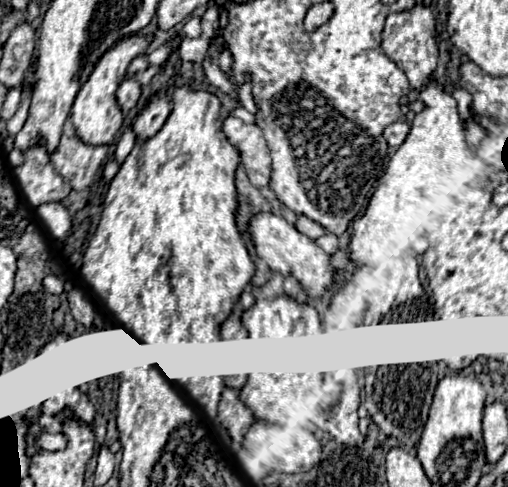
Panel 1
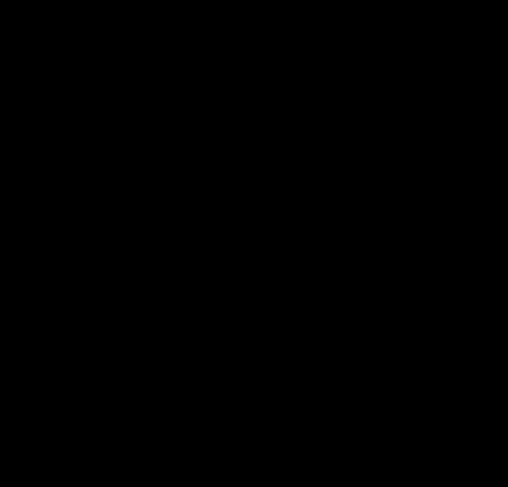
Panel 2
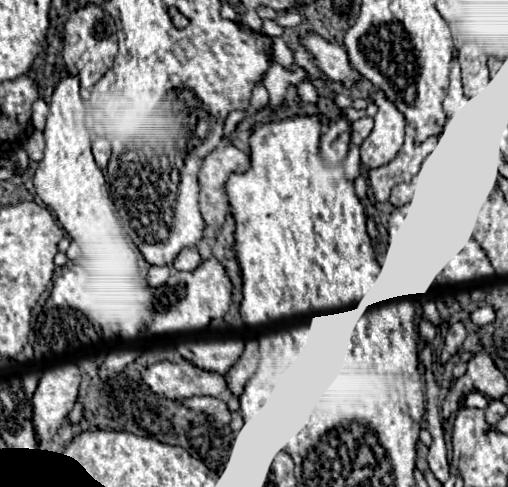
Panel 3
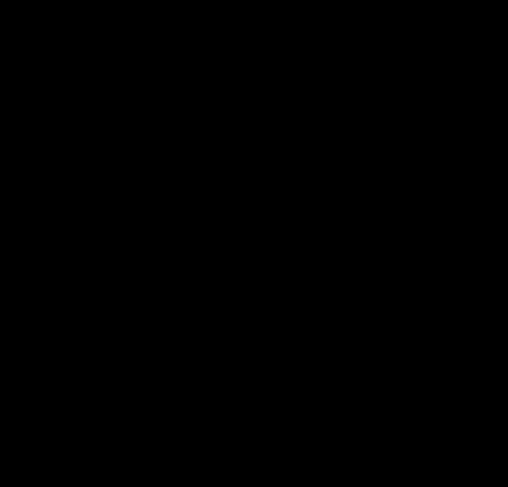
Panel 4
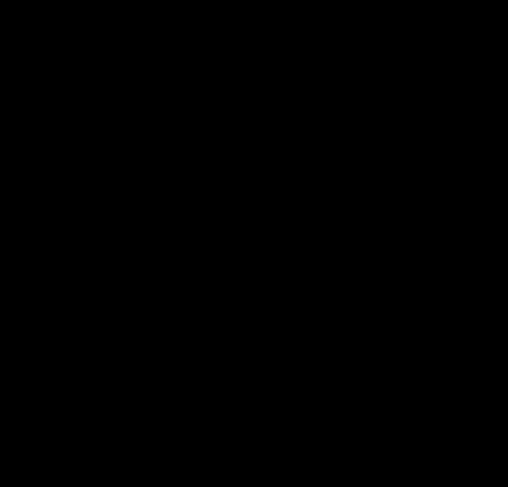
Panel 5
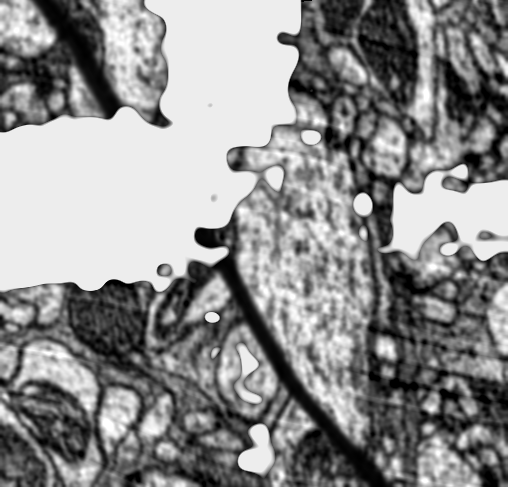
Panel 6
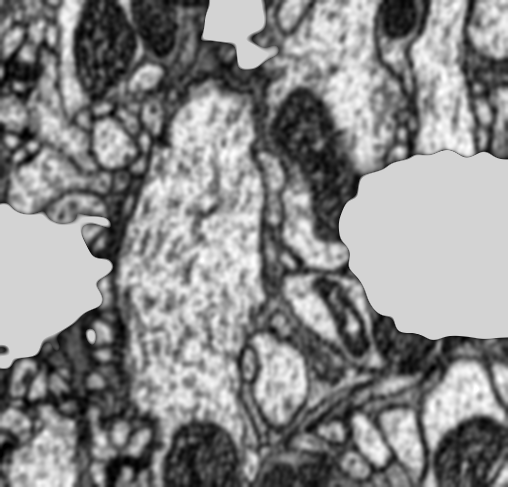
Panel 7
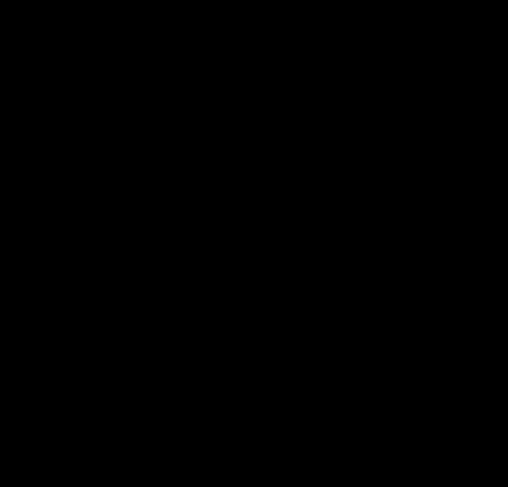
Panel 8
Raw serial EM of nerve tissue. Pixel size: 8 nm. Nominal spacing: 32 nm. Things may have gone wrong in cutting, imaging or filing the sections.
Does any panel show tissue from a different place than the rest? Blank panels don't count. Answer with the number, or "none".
none

